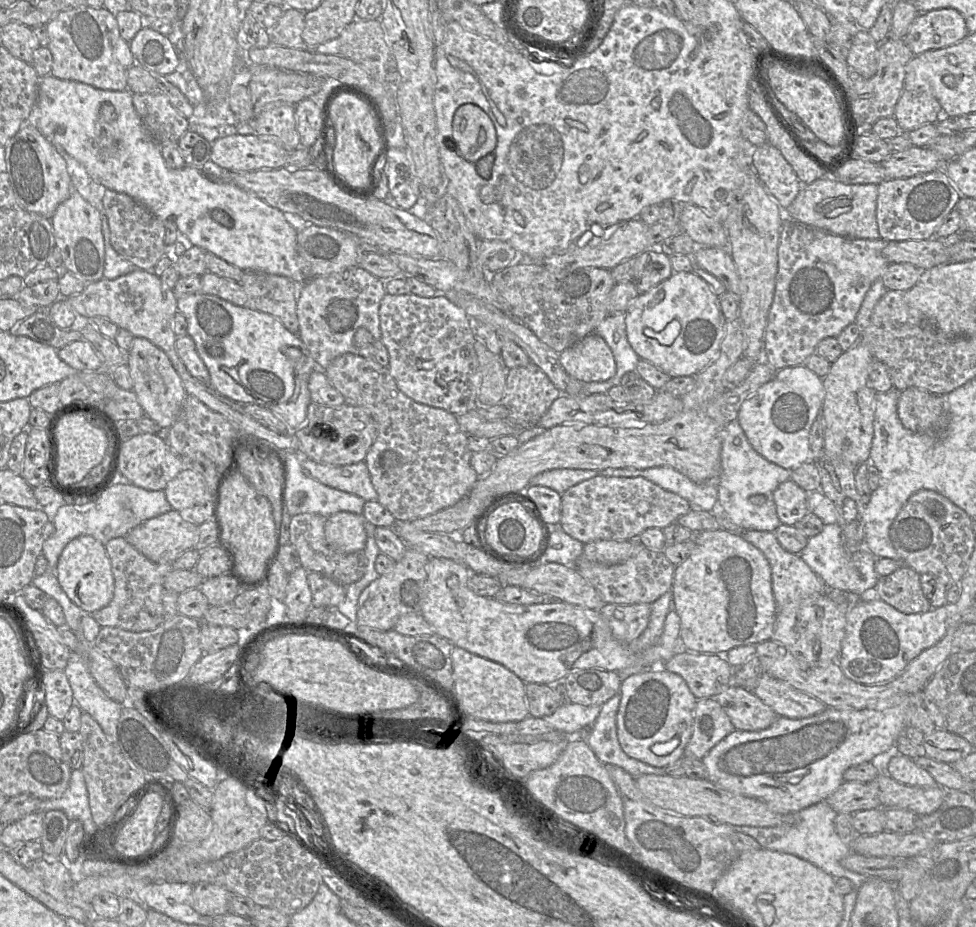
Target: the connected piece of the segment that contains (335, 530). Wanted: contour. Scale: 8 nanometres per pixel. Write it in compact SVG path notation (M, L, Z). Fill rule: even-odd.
M348 511L330 515L325 523L325 539L331 549L338 553L364 550L366 545L365 519Z

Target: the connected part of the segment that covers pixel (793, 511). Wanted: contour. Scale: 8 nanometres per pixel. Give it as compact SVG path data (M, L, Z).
M792 479L779 484L773 493L781 524L795 525L808 512L808 493Z

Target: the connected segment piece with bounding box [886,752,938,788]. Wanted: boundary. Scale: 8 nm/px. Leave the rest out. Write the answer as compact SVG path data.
M897 752L886 760L886 773L894 780L910 786L931 788L938 785L932 775L918 766L912 758Z

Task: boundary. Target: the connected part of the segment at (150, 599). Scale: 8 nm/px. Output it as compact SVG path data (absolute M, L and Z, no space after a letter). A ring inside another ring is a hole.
M117 537L105 545L114 577L114 594L111 602L91 614L101 626L118 627L131 632L153 630L179 614L177 600L180 593L167 590L162 579L173 570L172 563L156 563L133 547L125 537Z

